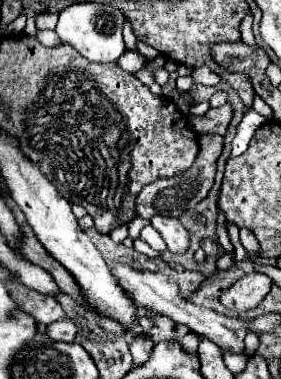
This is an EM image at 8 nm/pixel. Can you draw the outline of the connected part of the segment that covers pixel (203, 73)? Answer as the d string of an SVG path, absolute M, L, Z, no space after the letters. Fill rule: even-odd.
M197 67L193 69L193 81L205 87L213 87L219 83L219 77L209 69L209 67Z

